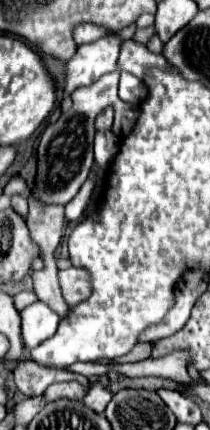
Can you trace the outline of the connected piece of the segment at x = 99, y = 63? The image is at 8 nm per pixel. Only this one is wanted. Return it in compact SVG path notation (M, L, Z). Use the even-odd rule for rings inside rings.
M110 31L108 35L100 37L94 43L80 45L72 59L66 63L64 71L64 95L62 95L62 111L68 111L72 101L70 93L72 89L80 85L90 85L96 79L100 79L104 73L116 71L116 61L120 53L120 45L124 39L118 37L118 33Z

